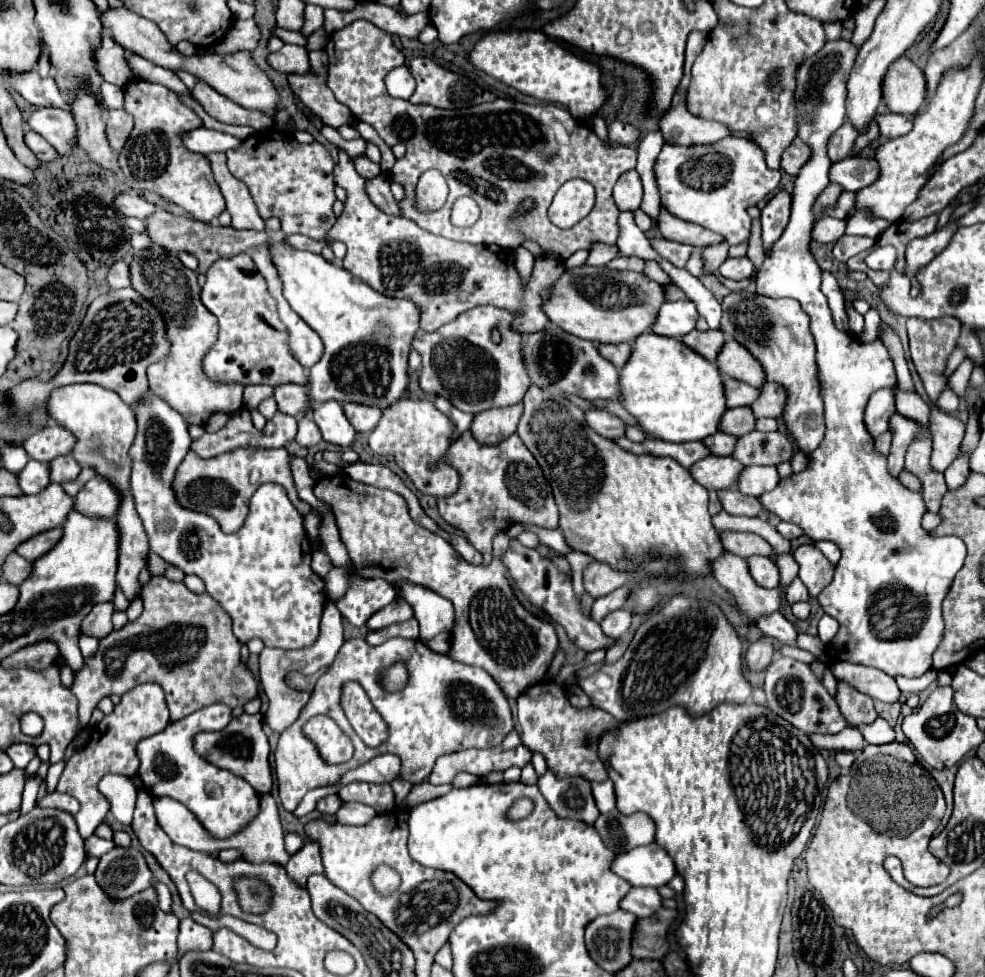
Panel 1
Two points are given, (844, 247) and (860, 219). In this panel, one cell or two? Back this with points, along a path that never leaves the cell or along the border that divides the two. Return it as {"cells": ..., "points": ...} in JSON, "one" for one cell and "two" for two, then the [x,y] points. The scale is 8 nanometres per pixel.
{"cells":"two","points":[[845,235],[868,236],[871,238],[878,238]]}

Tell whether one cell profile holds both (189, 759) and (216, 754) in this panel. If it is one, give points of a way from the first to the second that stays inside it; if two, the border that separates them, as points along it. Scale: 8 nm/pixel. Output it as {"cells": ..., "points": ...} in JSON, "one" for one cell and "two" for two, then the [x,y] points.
{"cells":"two","points":[[232,718],[229,725],[221,731],[197,734],[194,739],[195,750],[211,764],[241,776],[257,791]]}

